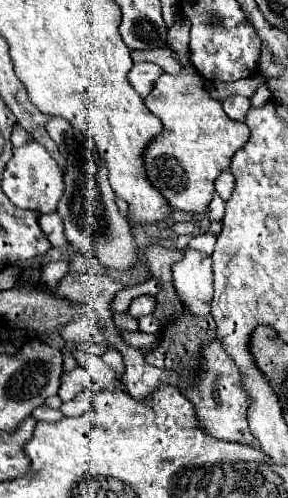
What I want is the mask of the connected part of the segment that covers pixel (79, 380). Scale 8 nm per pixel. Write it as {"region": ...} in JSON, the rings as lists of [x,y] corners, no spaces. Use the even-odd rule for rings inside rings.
{"region":[[[77,366],[75,370],[67,372],[61,376],[61,388],[59,388],[59,398],[61,400],[73,400],[77,392],[81,392],[83,388],[89,388],[91,378],[89,372],[81,366]]]}

